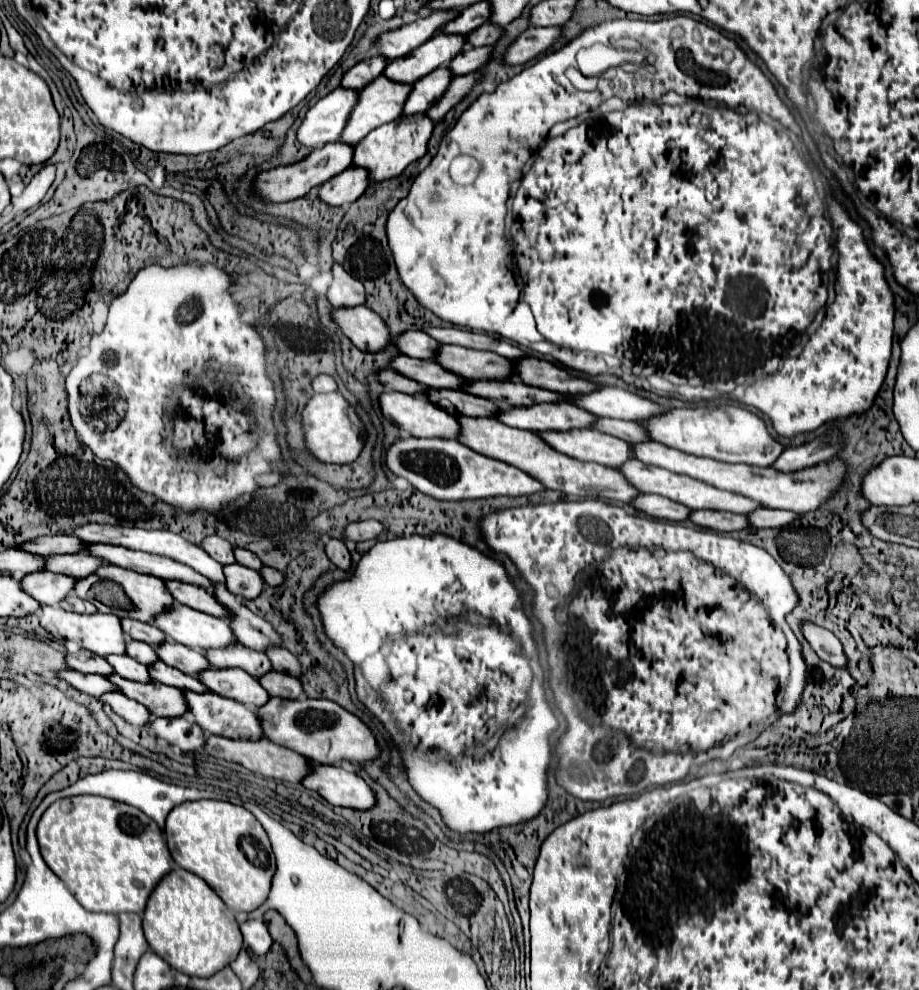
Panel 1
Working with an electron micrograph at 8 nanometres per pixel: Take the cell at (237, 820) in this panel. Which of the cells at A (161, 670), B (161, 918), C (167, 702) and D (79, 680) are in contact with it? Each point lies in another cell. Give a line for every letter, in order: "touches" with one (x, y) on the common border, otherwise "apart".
A: apart
B: touches (209, 886)
C: apart
D: apart

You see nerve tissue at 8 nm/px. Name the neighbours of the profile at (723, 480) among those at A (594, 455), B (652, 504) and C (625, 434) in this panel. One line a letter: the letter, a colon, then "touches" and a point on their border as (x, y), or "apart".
A: touches (629, 451)
B: apart
C: touches (638, 441)

